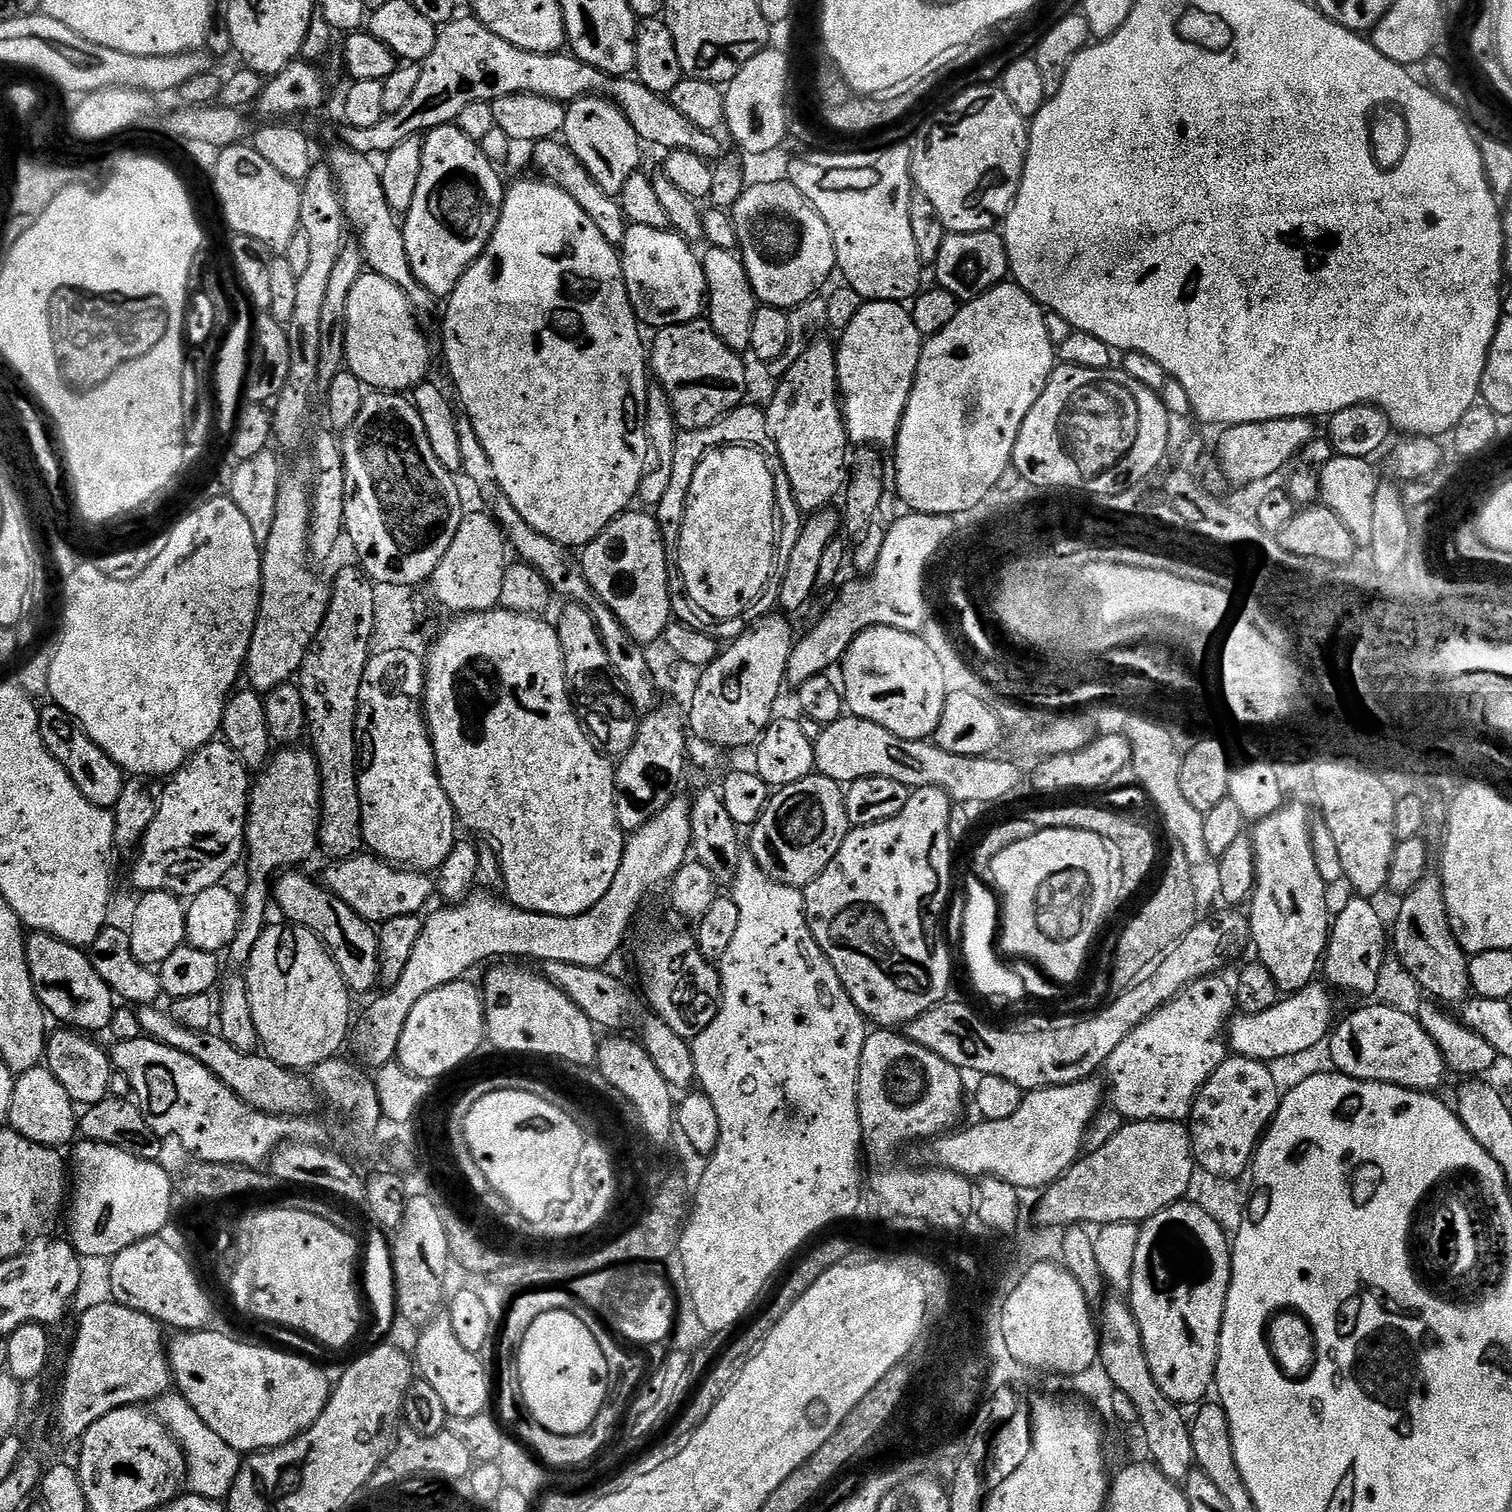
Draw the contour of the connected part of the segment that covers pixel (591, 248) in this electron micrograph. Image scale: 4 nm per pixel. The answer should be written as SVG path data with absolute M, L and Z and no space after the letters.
M543 178L535 179L516 180L513 184L509 183L507 185L504 194L504 204L500 208L500 217L496 223L496 229L491 238L488 239L488 245L485 246L483 254L462 274L462 278L452 292L452 295L447 297L446 304L448 304L448 309L444 312L444 360L448 363L448 372L452 375L452 384L456 387L457 394L460 395L460 404L464 407L463 415L473 424L474 432L482 444L482 449L486 452L486 457L489 459L489 469L492 478L501 490L505 492L505 496L510 500L511 506L514 506L522 519L528 522L539 535L552 539L554 543L561 544L568 550L573 550L573 548L580 550L583 549L585 544L590 543L610 521L616 520L623 512L629 511L631 504L628 503L631 500L635 501L637 499L640 479L644 473L644 465L647 461L648 449L650 447L650 436L646 431L643 418L644 405L648 403L650 372L646 367L646 344L645 341L644 344L640 341L640 331L642 331L642 328L637 321L636 313L632 310L632 303L624 285L619 251L606 238L602 238L602 230L598 230L598 226L594 226L594 222L590 222L590 214L586 214L586 210L582 210L582 206L578 206L578 202L574 202L574 198L570 198L570 194L566 194L566 190L549 184Z

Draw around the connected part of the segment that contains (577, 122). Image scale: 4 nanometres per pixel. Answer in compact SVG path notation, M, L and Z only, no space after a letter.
M584 96L581 100L574 100L567 105L568 113L562 133L563 143L586 168L590 178L610 196L619 197L626 178L634 174L641 167L640 148L642 141L640 135L630 126L621 110L611 100L603 96Z

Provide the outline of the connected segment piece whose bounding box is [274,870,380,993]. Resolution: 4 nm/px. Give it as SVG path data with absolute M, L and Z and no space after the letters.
M288 870L275 881L274 904L280 907L285 921L301 928L308 928L324 943L324 947L340 967L340 973L353 993L368 992L377 987L380 974L378 932L367 920L363 920L342 898L333 896L323 883L303 876L300 870Z

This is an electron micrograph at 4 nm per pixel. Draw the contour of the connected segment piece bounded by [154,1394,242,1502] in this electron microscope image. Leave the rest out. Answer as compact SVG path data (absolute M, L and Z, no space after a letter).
M165 1394L154 1402L154 1415L162 1422L162 1426L171 1434L184 1452L184 1461L188 1467L186 1488L191 1495L201 1496L207 1500L223 1501L234 1484L242 1459L241 1453L235 1452L230 1445L222 1442L202 1418L179 1394Z

